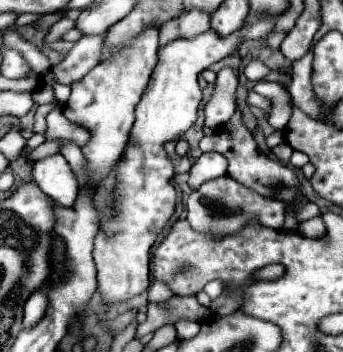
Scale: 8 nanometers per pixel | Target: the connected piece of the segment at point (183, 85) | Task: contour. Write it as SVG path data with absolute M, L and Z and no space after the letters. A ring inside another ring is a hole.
M252 24L232 32L228 38L222 38L210 28L202 32L202 36L194 36L194 40L172 40L158 50L158 64L136 106L136 122L118 166L118 198L114 206L106 208L94 246L98 292L108 304L128 300L150 286L148 252L176 206L176 190L172 186L174 168L162 146L168 140L182 138L182 134L194 124L202 100L198 74L214 62L230 56L244 40L252 40L250 32Z

